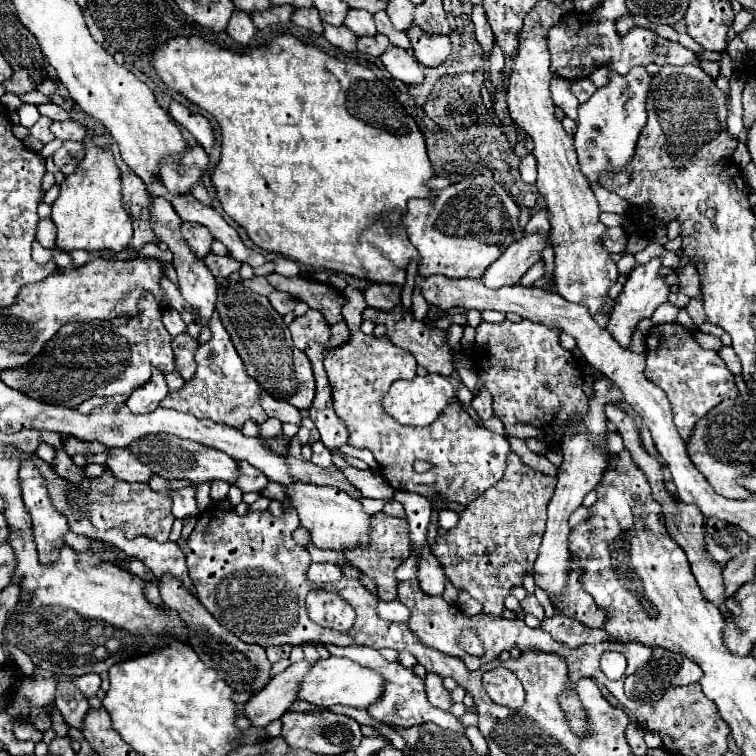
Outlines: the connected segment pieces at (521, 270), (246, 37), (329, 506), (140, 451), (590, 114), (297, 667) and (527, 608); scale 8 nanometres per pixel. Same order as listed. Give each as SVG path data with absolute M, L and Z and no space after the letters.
M530 234L510 244L506 252L488 266L482 276L482 284L492 290L498 290L506 284L518 284L526 270L530 270L536 262L542 260L542 250L546 244L550 244L550 240L538 238L536 234Z
M236 10L226 26L226 32L230 34L230 38L234 38L240 44L248 44L252 40L252 36L256 34L256 26L252 24L250 14Z
M292 482L284 486L286 502L298 512L300 526L310 532L310 540L316 548L346 550L360 548L370 542L370 514L364 512L362 504L350 498L346 492L332 486L316 486L306 482Z
M150 434L144 438L134 440L128 450L150 470L166 480L190 480L192 484L202 484L202 482L212 482L212 480L226 480L234 484L234 474L238 474L238 466L234 458L228 458L228 454L222 454L218 450L212 450L208 446L202 446L198 442L166 436L166 434Z
M642 66L632 68L626 76L608 72L608 84L598 88L588 102L580 104L574 144L580 168L590 182L598 182L598 174L604 168L610 166L612 170L620 170L630 162L638 134L646 124L646 94L650 78L652 76Z
M306 660L296 662L286 672L272 678L266 688L254 694L244 706L244 716L250 724L262 728L272 720L278 720L292 706L298 694L298 680L302 680L302 674L306 674L308 668L310 664Z
M528 594L528 596L520 602L520 606L522 606L522 612L524 612L524 614L534 614L538 620L544 618L544 608L540 606L540 602L536 600L534 594Z

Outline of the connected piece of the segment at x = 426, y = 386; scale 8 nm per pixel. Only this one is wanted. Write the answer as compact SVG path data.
M428 374L428 376L416 376L414 380L398 380L390 386L386 396L382 398L382 406L390 418L396 422L402 422L406 426L428 426L438 418L438 414L444 410L444 406L450 404L450 398L454 396L454 388L448 382L448 378L440 374Z

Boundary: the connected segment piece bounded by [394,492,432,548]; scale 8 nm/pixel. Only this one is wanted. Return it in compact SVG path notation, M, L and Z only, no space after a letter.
M396 492L394 500L398 500L406 510L412 546L418 546L418 548L426 546L426 528L432 516L430 500L422 498L420 494L410 494L410 492Z

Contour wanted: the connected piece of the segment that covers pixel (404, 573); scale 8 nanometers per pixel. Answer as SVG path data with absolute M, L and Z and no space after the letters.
M408 558L402 566L396 568L396 582L404 582L404 580L412 580L414 574L416 574L416 564L418 564L418 558Z

